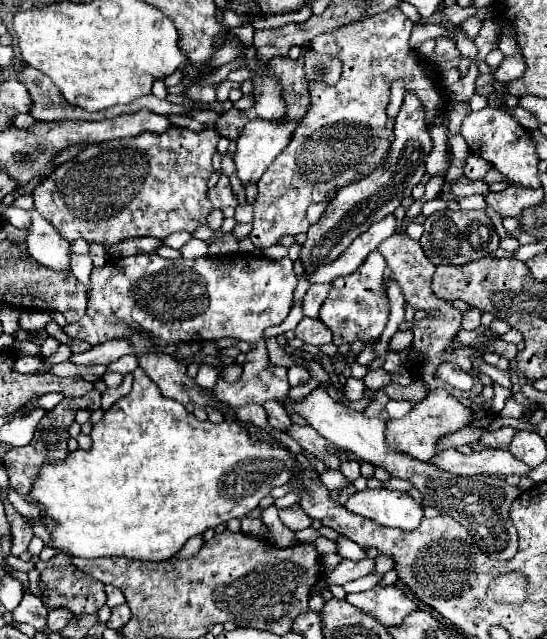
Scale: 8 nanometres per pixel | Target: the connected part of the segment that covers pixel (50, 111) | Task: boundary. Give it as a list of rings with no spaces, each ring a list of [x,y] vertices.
[[[24,66],[20,76],[20,82],[26,84],[26,88],[30,90],[32,98],[34,98],[34,108],[32,108],[32,116],[36,120],[42,122],[54,122],[54,120],[96,120],[94,112],[88,112],[84,108],[78,108],[74,104],[70,104],[62,92],[58,92],[58,88],[54,86],[54,82],[44,76],[42,72]]]

